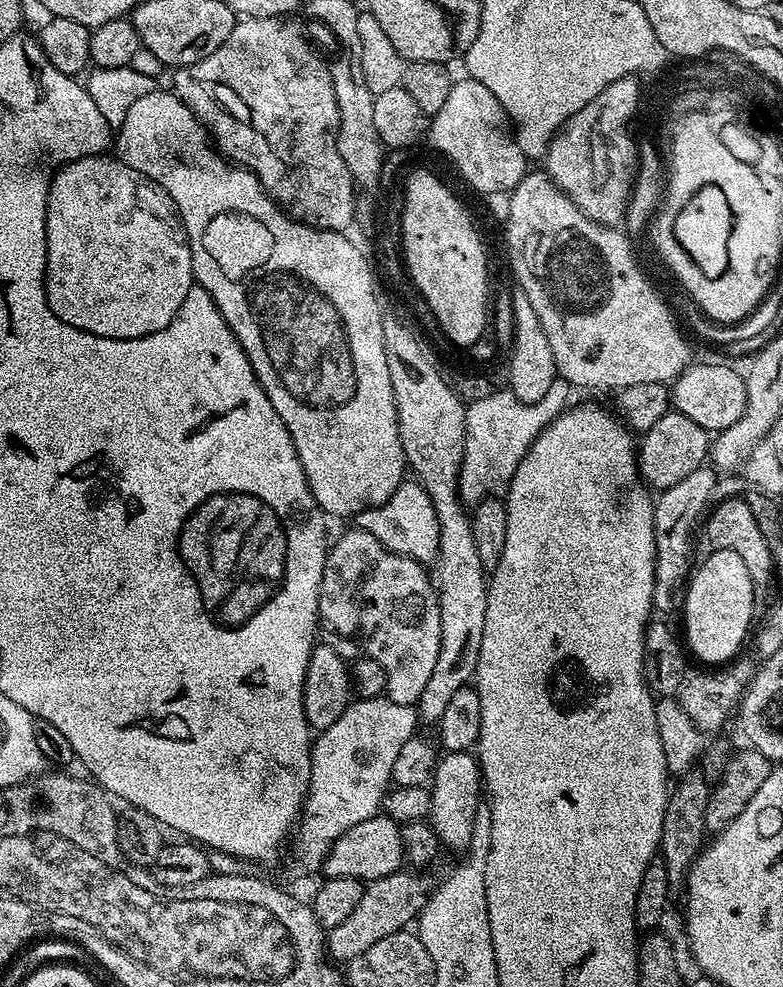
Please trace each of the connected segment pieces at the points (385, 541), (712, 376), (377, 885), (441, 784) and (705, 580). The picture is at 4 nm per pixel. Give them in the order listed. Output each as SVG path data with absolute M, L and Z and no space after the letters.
M418 482L400 484L398 490L394 490L386 502L382 502L382 506L361 512L358 526L374 534L374 538L378 538L378 542L382 542L382 546L390 551L414 558L425 566L431 565L436 559L440 546L438 518L426 490Z
M693 363L681 376L677 376L670 388L670 400L675 411L698 422L709 434L726 431L734 422L744 417L748 405L748 391L744 376L724 364Z
M401 870L384 878L369 881L365 887L361 901L358 902L357 909L350 914L350 917L346 918L346 921L342 922L341 926L329 929L326 936L326 950L333 961L340 960L344 964L355 960L362 953L365 953L375 942L388 937L392 933L405 929L409 925L407 924L408 922L412 921L413 923L419 917L420 912L427 905L428 889L426 890L425 882L416 876L418 875L417 873L408 871L412 873L410 874L407 871Z
M444 752L436 763L436 772L430 781L430 791L432 794L430 823L439 843L444 848L467 849L473 843L472 827L476 824L476 811L480 808L480 792L482 796L479 759L472 752Z
M717 548L709 553L691 573L682 596L683 635L693 657L696 655L705 660L708 663L705 665L720 666L743 646L752 620L754 624L754 586L750 582L750 573L746 571L746 562L742 562L734 550Z

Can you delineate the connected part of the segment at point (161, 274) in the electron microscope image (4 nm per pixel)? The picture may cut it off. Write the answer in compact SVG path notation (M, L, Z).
M101 154L83 156L63 165L53 175L48 186L48 209L46 210L46 266L44 267L44 293L50 310L71 328L89 332L102 338L115 340L136 340L139 336L149 336L166 326L178 314L178 306L186 300L186 294L194 287L192 275L192 251L188 245L188 236L184 233L184 224L176 211L176 204L168 191L160 184L153 184L150 177L126 166L126 162L115 155Z

